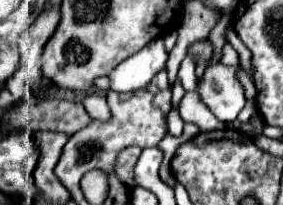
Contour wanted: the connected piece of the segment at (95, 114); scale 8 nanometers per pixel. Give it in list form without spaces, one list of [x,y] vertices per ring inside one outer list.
[[[90,93],[90,95],[86,95],[84,101],[82,101],[82,105],[84,105],[84,109],[88,111],[88,115],[92,119],[108,121],[110,109],[108,109],[108,101],[106,101],[104,93]]]

